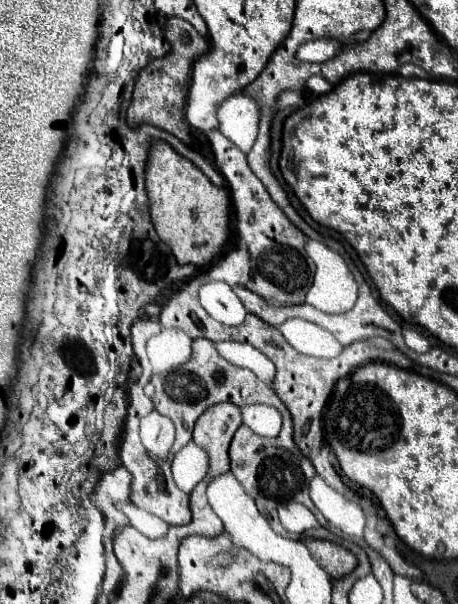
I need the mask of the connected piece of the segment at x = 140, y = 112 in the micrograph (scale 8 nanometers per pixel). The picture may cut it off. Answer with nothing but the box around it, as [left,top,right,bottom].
[126,16,208,144]

